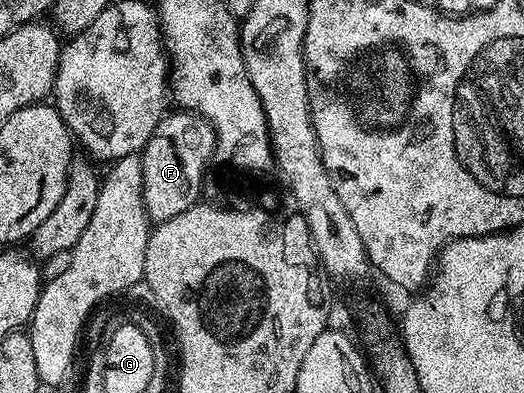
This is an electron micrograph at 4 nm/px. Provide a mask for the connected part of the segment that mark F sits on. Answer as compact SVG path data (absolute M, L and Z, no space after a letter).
M171 111L159 120L155 133L141 150L143 202L152 222L168 221L173 215L181 215L181 211L189 211L189 207L197 204L205 189L203 172L213 161L214 152L215 129L201 114Z

